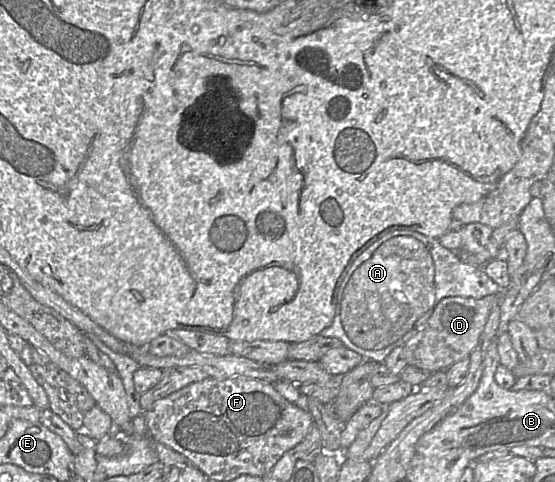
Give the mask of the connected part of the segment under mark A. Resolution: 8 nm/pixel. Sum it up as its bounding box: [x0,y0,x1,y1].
[320,230,501,363]

